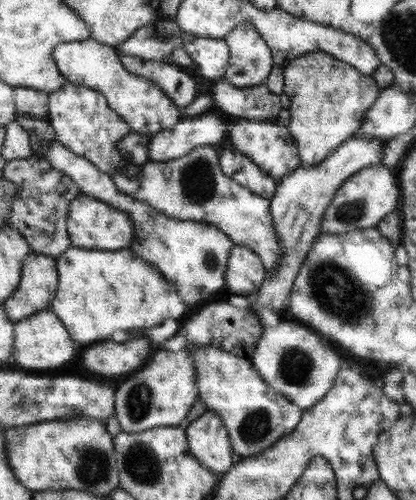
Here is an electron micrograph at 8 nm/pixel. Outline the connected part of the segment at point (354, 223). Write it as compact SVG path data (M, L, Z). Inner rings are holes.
M382 162L361 169L348 177L336 191L332 203L328 205L320 231L327 234L350 233L360 228L375 228L379 221L400 206L400 186L392 169Z

